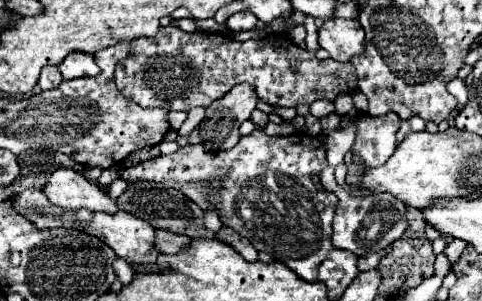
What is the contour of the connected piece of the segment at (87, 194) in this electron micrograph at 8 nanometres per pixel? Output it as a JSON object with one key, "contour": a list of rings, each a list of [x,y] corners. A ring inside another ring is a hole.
{"contour":[[[55,169],[47,177],[47,185],[43,187],[47,199],[63,209],[89,209],[89,211],[105,211],[115,213],[117,205],[109,195],[105,195],[97,183],[91,183],[87,177],[73,169]]]}

